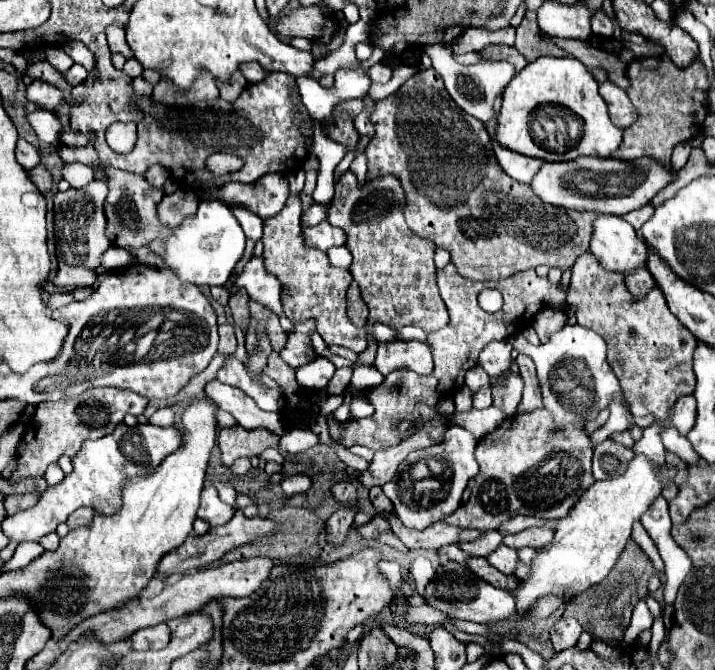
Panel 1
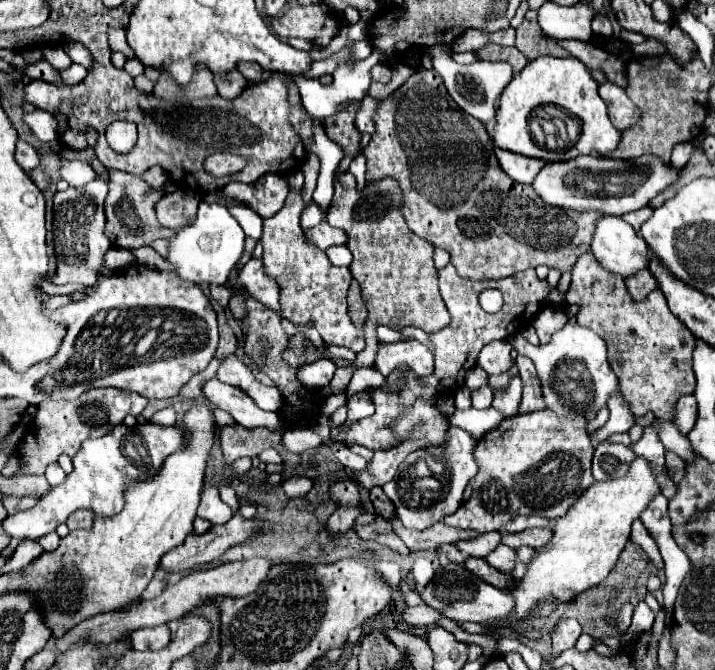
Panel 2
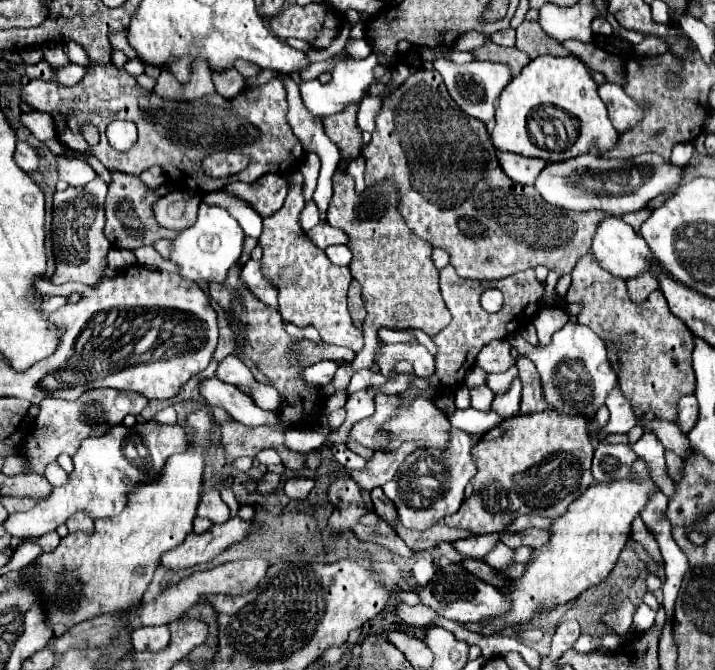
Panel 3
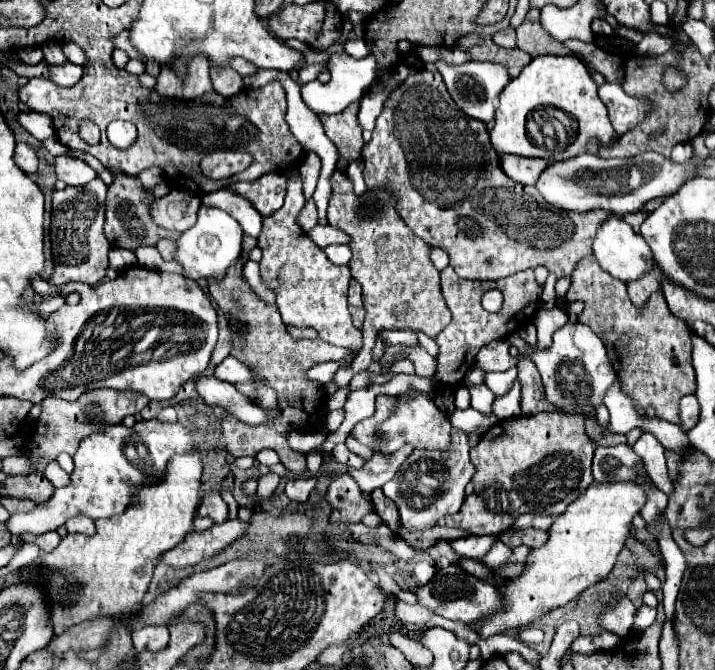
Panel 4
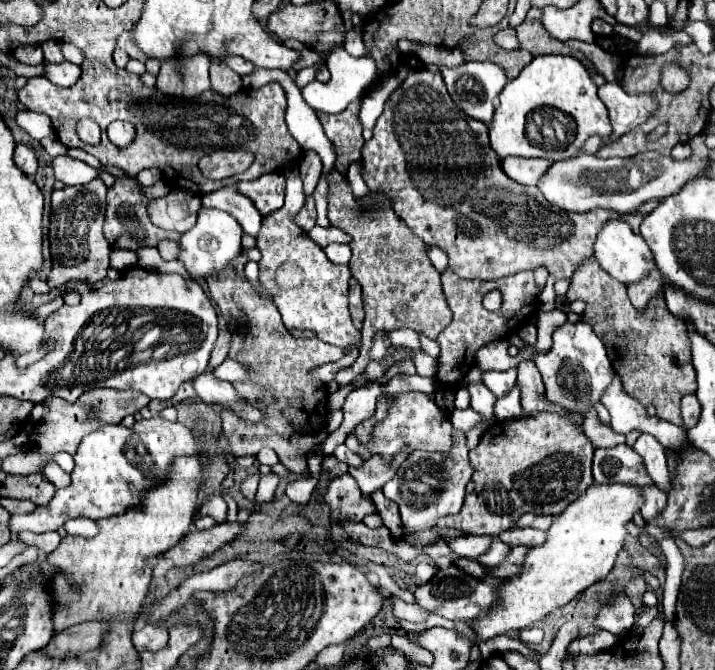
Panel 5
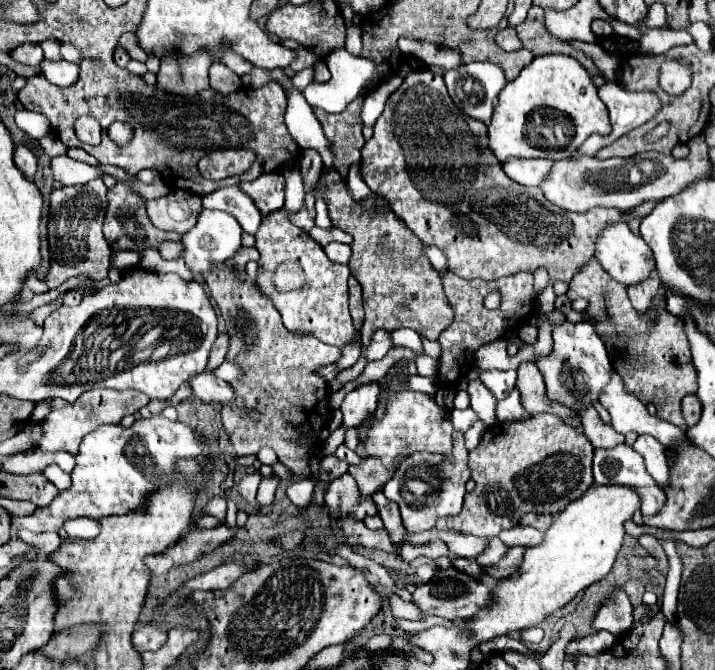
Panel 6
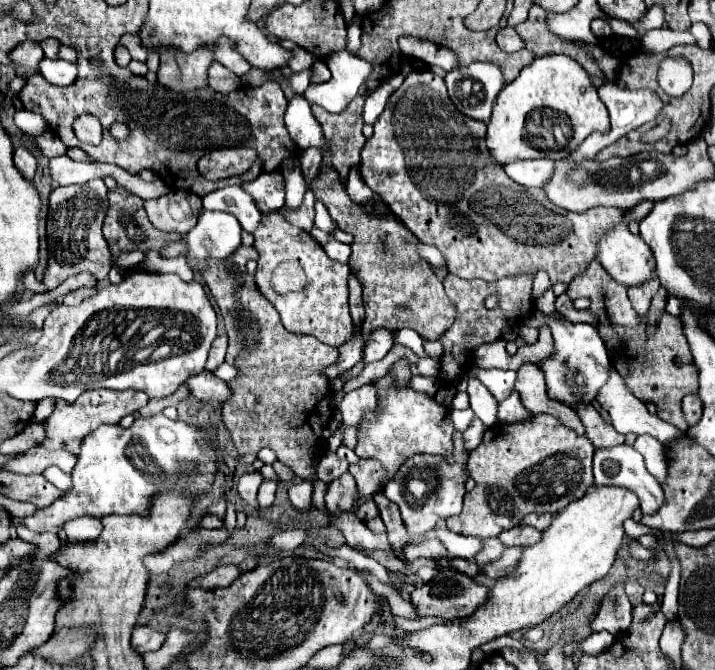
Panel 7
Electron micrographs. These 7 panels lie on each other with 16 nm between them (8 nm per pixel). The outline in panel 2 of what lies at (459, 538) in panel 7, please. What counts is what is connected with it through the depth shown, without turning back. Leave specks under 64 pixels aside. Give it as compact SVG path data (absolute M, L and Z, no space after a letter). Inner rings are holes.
M486 532L486 534L480 534L478 538L474 540L468 540L468 542L458 542L456 546L468 554L468 556L476 556L476 558L484 558L488 556L502 540L502 534L500 532Z

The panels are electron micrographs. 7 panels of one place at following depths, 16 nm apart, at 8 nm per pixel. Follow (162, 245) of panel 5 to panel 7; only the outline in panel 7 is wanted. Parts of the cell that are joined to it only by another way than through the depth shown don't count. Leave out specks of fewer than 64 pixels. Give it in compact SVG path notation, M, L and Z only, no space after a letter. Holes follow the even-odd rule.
M178 240L178 242L166 244L166 246L162 248L162 256L164 256L164 258L176 258L176 256L180 256L184 250L186 250L184 242Z

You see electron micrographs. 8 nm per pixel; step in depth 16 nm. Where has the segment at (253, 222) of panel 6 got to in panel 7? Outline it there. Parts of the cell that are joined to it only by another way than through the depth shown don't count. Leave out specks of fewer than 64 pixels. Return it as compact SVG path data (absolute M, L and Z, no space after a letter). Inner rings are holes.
M228 186L220 188L220 190L204 196L202 202L204 202L206 210L222 210L222 212L236 216L240 226L250 234L256 232L260 218L262 218L254 200L248 194L244 194L244 190L240 190L240 188L228 188Z

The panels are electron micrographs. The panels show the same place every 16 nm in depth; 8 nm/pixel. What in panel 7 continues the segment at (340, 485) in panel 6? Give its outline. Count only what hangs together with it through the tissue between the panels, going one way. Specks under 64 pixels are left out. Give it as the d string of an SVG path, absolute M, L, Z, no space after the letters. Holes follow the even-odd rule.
M346 472L346 474L342 474L340 478L336 478L336 480L332 480L328 484L328 490L326 490L326 508L330 512L334 512L334 514L354 512L360 520L364 520L366 516L368 518L378 516L378 508L376 506L368 506L366 500L360 500L354 494L356 494L356 482Z

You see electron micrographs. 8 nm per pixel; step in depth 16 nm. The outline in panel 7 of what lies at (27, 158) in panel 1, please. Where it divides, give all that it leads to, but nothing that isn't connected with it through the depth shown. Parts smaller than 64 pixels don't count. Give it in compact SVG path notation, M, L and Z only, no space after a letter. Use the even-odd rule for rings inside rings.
M24 146L16 148L16 152L14 152L14 164L16 164L16 168L22 172L24 178L28 178L28 180L34 178L36 158L34 158L34 154L32 154L28 148L24 148Z

